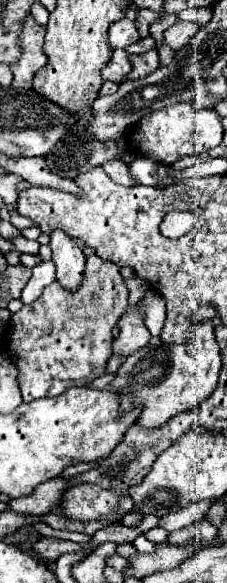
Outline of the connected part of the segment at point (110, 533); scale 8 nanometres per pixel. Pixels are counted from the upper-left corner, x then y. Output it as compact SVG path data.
M147 515L147 517L141 519L141 523L139 523L137 527L123 527L121 523L109 525L109 527L105 527L105 529L99 529L99 531L93 535L93 541L89 541L87 545L89 545L89 547L97 547L97 545L107 543L107 541L111 541L111 543L133 543L135 537L143 535L145 531L149 531L153 525L157 525L157 521L159 521L159 519L155 519L153 515L151 515L151 517Z

